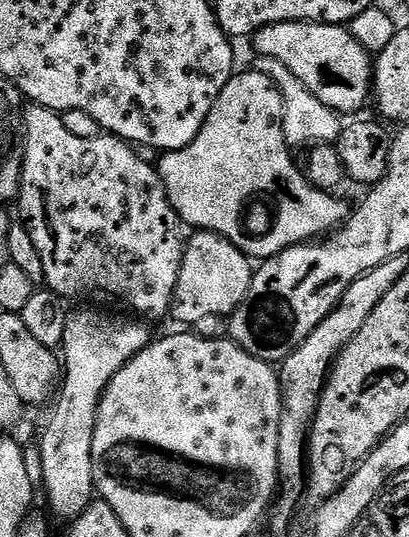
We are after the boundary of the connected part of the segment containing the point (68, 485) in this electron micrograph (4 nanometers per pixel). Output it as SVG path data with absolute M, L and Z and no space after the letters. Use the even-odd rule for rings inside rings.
M79 311L76 315L74 312L67 316L61 348L61 386L50 408L51 420L44 431L42 428L37 443L39 459L43 462L47 503L59 519L74 521L96 498L91 446L99 402L115 374L153 342L146 322L135 317L127 318L131 319L118 319L115 315L102 315L99 311Z

